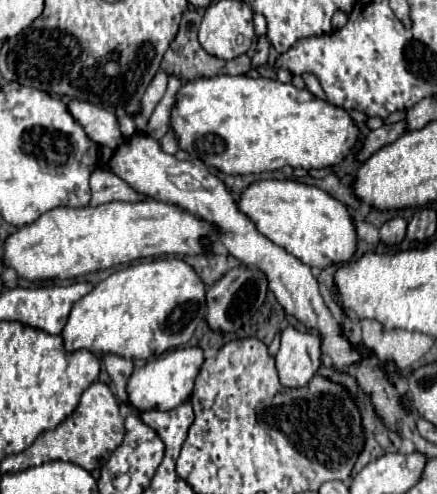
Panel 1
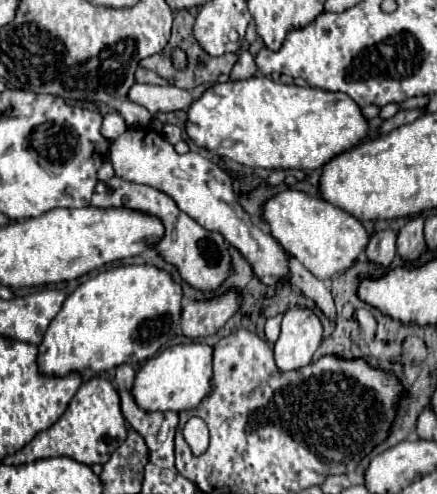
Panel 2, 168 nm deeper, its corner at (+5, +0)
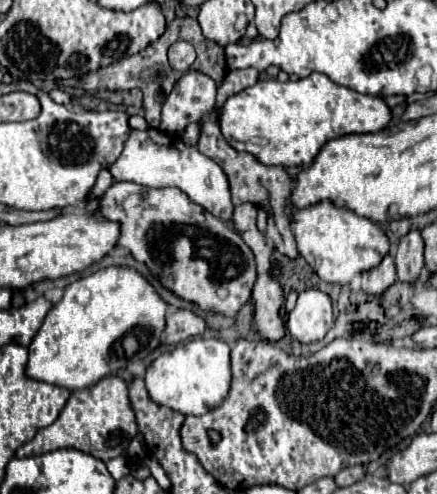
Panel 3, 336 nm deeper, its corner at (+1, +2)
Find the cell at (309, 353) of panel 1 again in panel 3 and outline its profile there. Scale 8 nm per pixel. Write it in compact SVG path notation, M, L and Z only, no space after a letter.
M304 289L298 293L296 307L288 313L288 333L300 343L324 339L332 327L332 299L320 289Z

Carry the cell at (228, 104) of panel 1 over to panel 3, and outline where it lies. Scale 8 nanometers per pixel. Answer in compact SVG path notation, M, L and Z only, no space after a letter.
M312 73L286 83L262 79L230 97L222 107L220 129L234 149L252 153L264 165L308 167L326 141L350 133L380 131L390 119L392 111L382 97L362 95L334 83L324 73Z

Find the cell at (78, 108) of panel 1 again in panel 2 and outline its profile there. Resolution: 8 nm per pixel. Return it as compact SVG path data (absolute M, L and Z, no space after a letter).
M106 113L104 121L102 121L102 135L106 141L114 141L118 139L118 135L122 135L126 131L126 123L118 113Z

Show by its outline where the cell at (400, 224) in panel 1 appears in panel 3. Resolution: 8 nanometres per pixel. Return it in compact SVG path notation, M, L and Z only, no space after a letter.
M388 255L382 259L378 267L362 273L362 291L368 295L382 297L394 281L396 281L396 267L394 267L394 259Z

